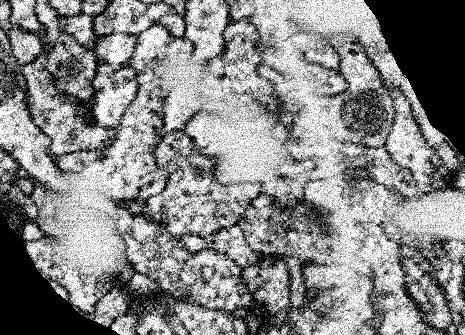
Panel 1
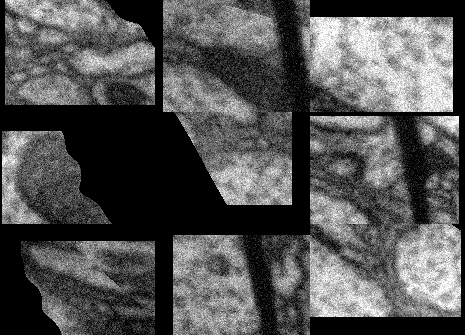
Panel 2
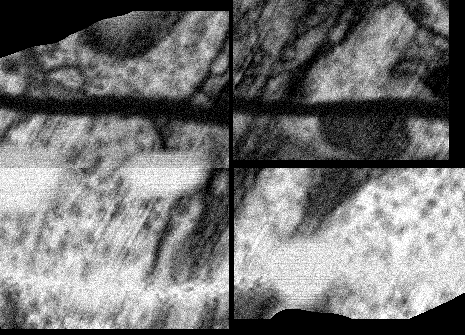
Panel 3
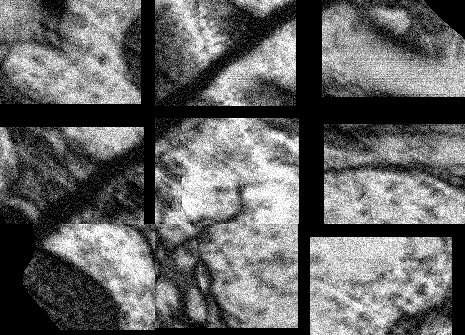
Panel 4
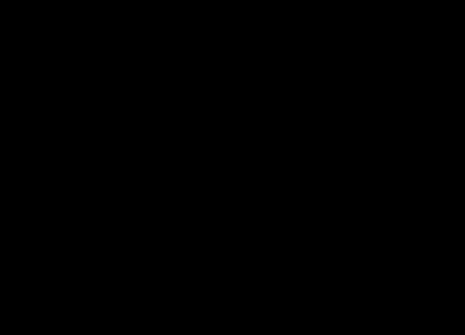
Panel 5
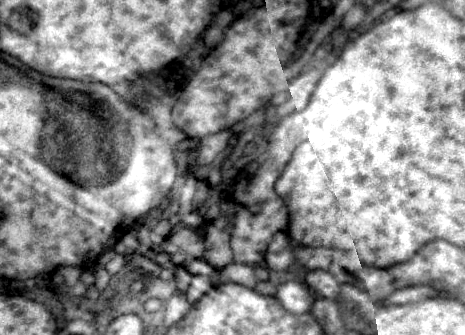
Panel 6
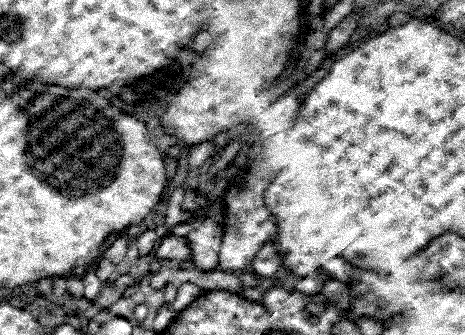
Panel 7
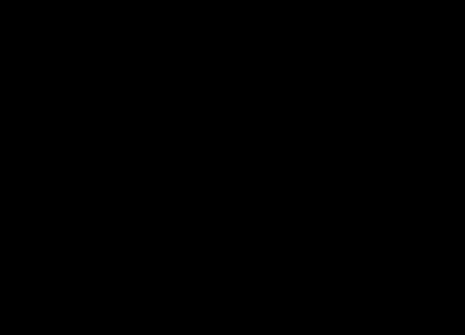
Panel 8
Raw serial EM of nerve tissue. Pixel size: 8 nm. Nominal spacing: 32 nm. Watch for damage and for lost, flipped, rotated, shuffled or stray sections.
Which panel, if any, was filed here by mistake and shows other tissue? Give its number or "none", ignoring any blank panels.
1

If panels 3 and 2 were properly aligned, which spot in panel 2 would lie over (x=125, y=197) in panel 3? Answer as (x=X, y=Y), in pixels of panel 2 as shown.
(x=191, y=305)

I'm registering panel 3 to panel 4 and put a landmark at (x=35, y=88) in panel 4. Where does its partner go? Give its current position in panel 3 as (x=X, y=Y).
(x=364, y=27)

